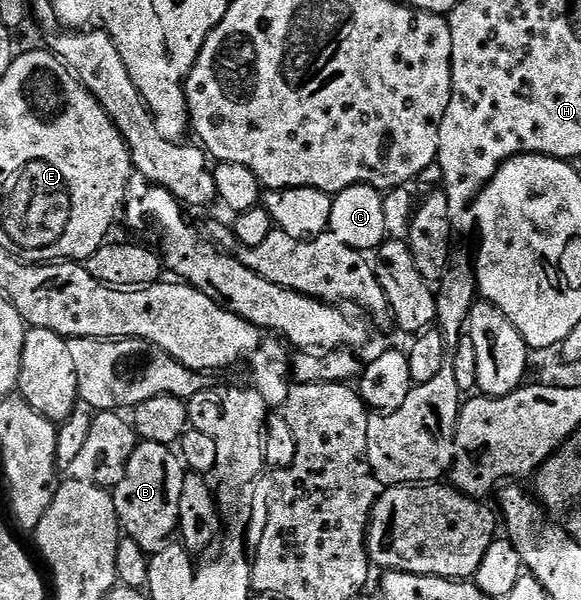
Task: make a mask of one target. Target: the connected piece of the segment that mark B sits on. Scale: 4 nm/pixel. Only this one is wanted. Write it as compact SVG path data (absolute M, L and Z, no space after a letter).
M141 441L127 463L123 479L112 490L117 520L124 536L135 539L147 554L155 554L170 544L172 537L169 536L178 532L179 499L186 472L180 456L170 446Z

